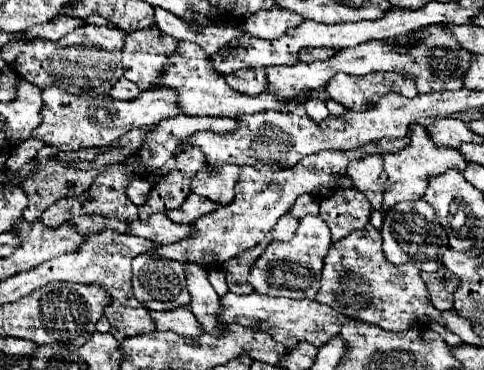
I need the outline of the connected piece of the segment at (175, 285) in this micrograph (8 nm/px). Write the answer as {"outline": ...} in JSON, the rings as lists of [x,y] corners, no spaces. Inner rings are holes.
{"outline":[[[142,254],[132,262],[132,286],[136,298],[148,310],[174,310],[190,304],[184,266],[156,254]]]}

